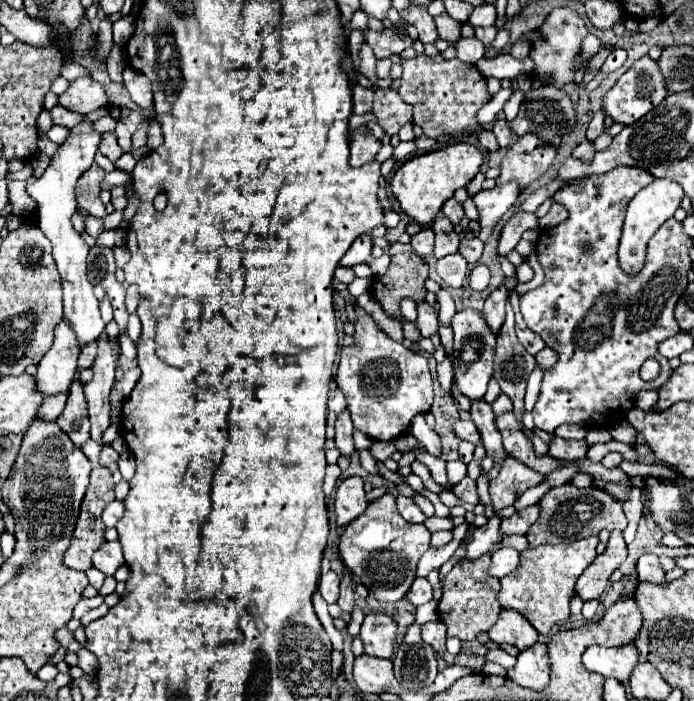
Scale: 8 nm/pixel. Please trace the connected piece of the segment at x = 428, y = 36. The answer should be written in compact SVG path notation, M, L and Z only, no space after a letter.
M412 6L410 8L410 12L402 12L400 14L406 22L410 22L416 30L418 30L418 34L420 34L420 42L422 44L436 44L436 40L438 40L438 32L436 32L436 26L434 26L434 20L432 20L432 16L424 10L424 8L420 8L420 6Z

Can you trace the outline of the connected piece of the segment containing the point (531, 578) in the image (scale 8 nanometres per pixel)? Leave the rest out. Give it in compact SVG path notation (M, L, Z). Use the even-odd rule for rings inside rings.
M592 536L592 538L584 538L570 544L556 544L556 546L544 544L538 548L524 550L520 554L520 566L512 574L500 580L502 588L500 588L498 600L502 608L516 610L524 618L528 618L528 622L540 634L550 634L554 624L562 624L568 620L570 594L574 592L574 584L578 576L584 572L588 564L594 562L596 544L598 544L598 536Z

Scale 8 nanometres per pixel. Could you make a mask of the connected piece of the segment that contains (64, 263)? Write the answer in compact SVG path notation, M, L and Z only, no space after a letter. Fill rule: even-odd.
M88 132L88 134L70 134L58 148L56 156L52 158L50 166L42 174L42 178L36 178L26 186L26 192L38 202L38 226L46 234L46 238L52 242L54 260L62 278L62 290L64 290L64 316L72 324L76 338L80 346L88 344L90 340L100 338L104 330L104 322L100 318L98 300L94 296L94 290L86 276L86 256L88 246L82 240L82 236L72 228L72 214L76 212L76 198L74 198L74 186L82 172L90 168L94 162L94 154L98 152L102 134Z

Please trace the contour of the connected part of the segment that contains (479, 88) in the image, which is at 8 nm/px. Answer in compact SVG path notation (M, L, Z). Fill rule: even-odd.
M440 54L436 58L416 56L414 60L404 60L402 66L404 74L398 92L404 102L414 106L414 122L426 136L434 140L440 136L450 136L458 142L468 132L476 134L482 130L476 114L486 102L490 102L492 96L486 88L486 78L476 70L476 66L464 64L458 58L444 60Z

